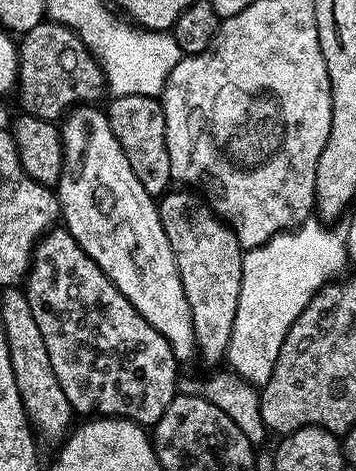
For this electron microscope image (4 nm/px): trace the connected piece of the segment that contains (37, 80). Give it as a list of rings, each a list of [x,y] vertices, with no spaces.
[[[45,21],[39,23],[38,25],[34,25],[34,29],[23,32],[22,38],[19,40],[18,43],[18,50],[20,53],[20,60],[18,61],[18,77],[16,78],[16,91],[18,92],[18,96],[20,95],[21,105],[24,106],[21,107],[23,114],[33,115],[34,117],[42,117],[43,119],[50,119],[56,121],[59,120],[61,117],[67,115],[68,112],[77,105],[96,105],[101,102],[99,100],[100,98],[105,98],[106,84],[104,81],[103,69],[101,69],[101,67],[98,65],[98,61],[93,57],[93,55],[90,54],[87,45],[80,40],[80,38],[78,37],[78,33],[74,33],[66,25],[62,25],[61,23],[53,23],[51,21]]]

